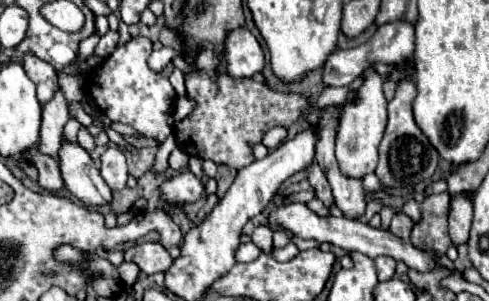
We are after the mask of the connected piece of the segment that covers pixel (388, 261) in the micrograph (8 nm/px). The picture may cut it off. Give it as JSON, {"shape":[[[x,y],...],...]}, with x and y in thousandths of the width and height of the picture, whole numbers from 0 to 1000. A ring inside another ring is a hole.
{"shape":[[[773,850],[769,864],[769,897],[773,897],[773,930],[777,937],[789,937],[806,917],[806,897],[810,897],[810,864],[806,857],[793,857],[793,850]]]}

